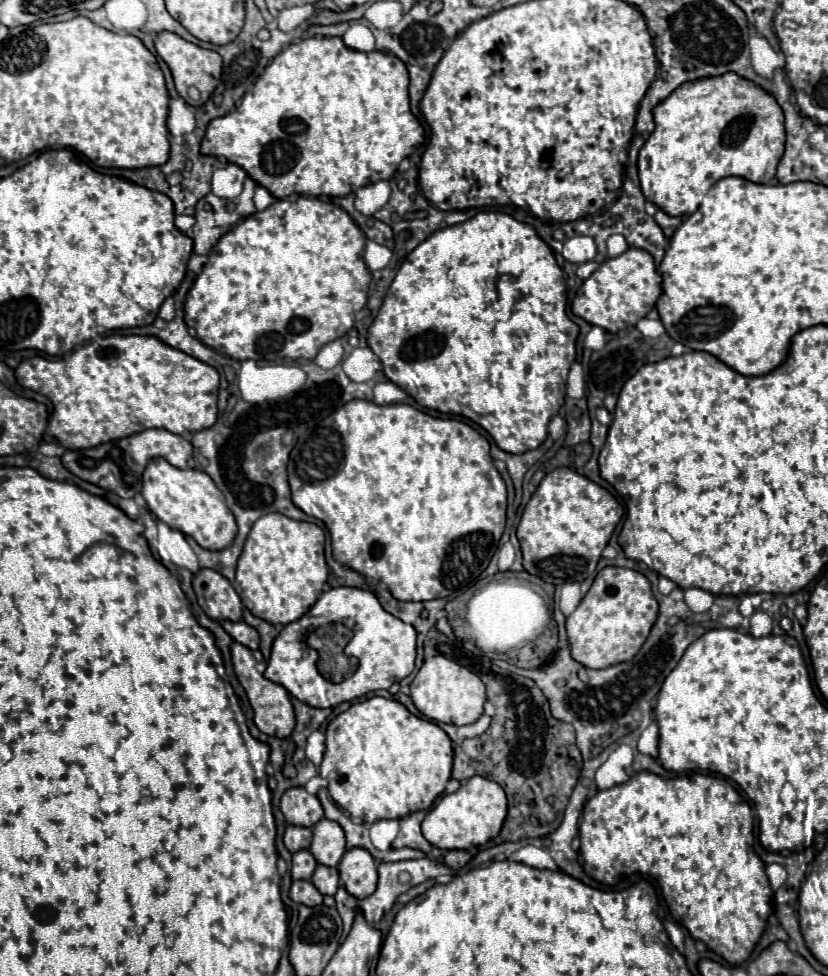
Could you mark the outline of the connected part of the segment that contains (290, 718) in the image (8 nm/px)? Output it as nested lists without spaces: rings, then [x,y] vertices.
[[[234,643],[232,645],[232,665],[234,665],[234,671],[238,675],[238,681],[240,685],[244,687],[248,699],[250,699],[250,705],[254,709],[254,723],[256,727],[270,735],[270,737],[290,737],[292,731],[294,731],[294,725],[296,725],[296,717],[294,717],[294,707],[292,707],[292,701],[290,701],[290,693],[268,681],[264,677],[264,671],[266,671],[266,659],[262,657],[260,651],[252,651],[252,649],[246,649],[244,645],[238,645]]]

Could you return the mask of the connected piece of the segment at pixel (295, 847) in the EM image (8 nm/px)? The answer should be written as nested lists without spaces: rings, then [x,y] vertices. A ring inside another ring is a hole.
[[[288,825],[288,827],[286,827],[286,833],[284,833],[284,845],[286,845],[286,849],[288,849],[290,853],[300,851],[300,849],[308,849],[310,837],[312,837],[312,829]]]

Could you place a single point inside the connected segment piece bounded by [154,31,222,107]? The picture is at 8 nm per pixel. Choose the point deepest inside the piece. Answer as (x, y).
(191, 66)

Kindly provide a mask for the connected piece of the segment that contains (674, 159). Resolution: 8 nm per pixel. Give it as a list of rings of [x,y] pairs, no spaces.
[[[726,73],[726,75],[720,75],[720,77],[708,77],[708,79],[698,79],[698,81],[692,81],[692,83],[684,83],[680,85],[666,101],[662,101],[660,105],[654,107],[654,121],[656,121],[656,129],[654,133],[648,137],[648,141],[644,143],[644,147],[640,149],[640,155],[638,155],[638,171],[640,171],[640,185],[642,185],[642,193],[644,197],[654,203],[656,207],[660,207],[664,213],[672,215],[672,217],[684,217],[684,215],[692,215],[700,203],[702,203],[702,197],[714,187],[716,181],[720,181],[722,177],[742,177],[742,179],[748,179],[752,183],[770,183],[776,175],[776,165],[784,153],[784,115],[782,115],[782,109],[776,105],[774,97],[766,91],[762,91],[760,87],[756,87],[754,83],[746,81],[746,79],[740,79],[736,73]]]

